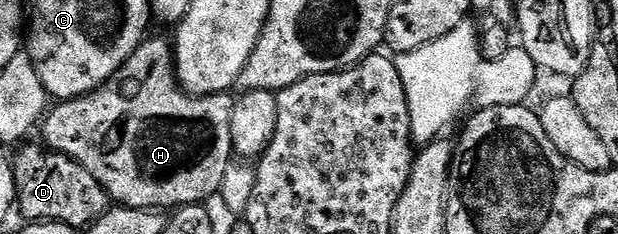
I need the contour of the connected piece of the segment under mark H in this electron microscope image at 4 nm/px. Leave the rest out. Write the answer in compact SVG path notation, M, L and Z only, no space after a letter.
M144 38L142 45L113 73L113 77L108 83L102 83L96 91L91 91L88 95L83 95L79 99L65 99L56 102L54 106L46 112L45 118L41 123L41 132L43 131L42 142L50 150L60 151L62 155L67 155L70 159L76 159L82 167L89 169L97 177L97 181L102 183L108 196L118 206L131 207L135 211L153 211L156 209L178 209L180 207L190 207L192 205L202 204L210 195L219 194L219 186L222 177L228 166L233 163L233 152L231 149L231 108L233 99L230 94L221 95L189 95L179 86L178 79L175 78L175 67L173 60L173 43L170 38L151 39Z

